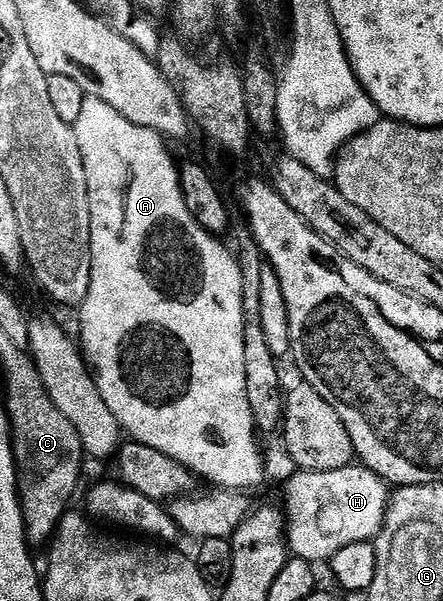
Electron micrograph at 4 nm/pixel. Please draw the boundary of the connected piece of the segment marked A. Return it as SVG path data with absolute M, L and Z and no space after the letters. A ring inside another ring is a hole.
M86 97L83 111L72 127L75 139L79 139L79 151L83 155L85 192L91 203L91 287L79 306L79 345L96 376L103 403L111 407L111 415L115 415L122 430L132 440L147 447L155 447L155 451L163 451L163 455L171 455L175 463L183 463L183 467L187 467L202 482L210 481L210 486L234 491L259 488L265 481L265 461L257 446L259 430L253 424L251 403L247 403L247 370L243 368L243 275L236 256L230 250L228 253L218 238L203 231L203 227L195 223L191 211L187 211L187 203L183 203L179 187L177 165L169 154L170 146L166 138L161 134L147 127L139 127L131 123L131 119L123 119L115 107L107 107L103 99L94 97Z

